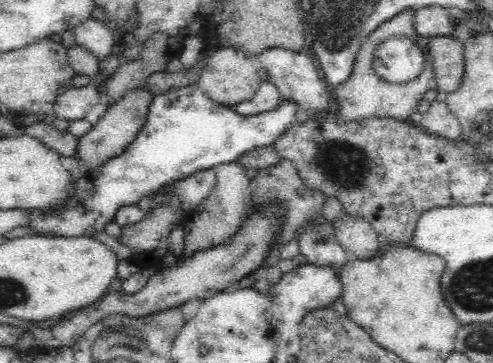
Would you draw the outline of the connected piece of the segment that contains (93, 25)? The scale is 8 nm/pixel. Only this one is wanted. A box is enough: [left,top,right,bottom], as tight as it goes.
[73,17,115,59]

